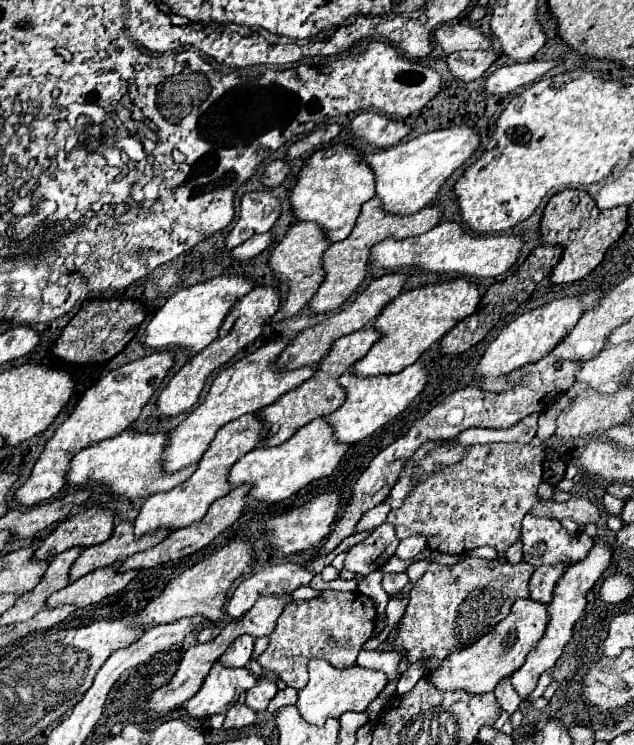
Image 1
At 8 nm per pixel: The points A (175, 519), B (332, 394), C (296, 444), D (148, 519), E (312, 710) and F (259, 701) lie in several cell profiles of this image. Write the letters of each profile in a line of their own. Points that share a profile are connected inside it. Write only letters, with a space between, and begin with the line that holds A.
A D
B
C
E
F

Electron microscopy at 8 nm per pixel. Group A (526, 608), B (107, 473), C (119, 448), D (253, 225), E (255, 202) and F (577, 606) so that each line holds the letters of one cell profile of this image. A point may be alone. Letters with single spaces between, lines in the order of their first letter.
A
B C
D E
F

